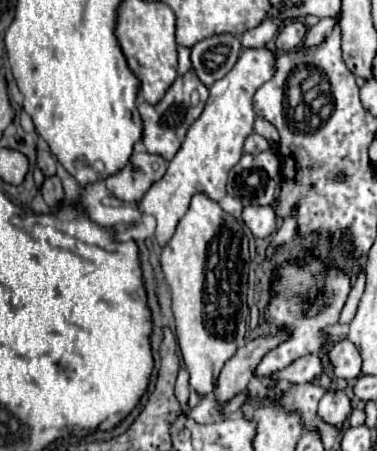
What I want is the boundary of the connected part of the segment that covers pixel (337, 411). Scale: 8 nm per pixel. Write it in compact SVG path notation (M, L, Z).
M325 392L325 396L319 400L317 416L323 422L335 426L337 430L343 426L349 414L351 414L351 402L345 392Z

